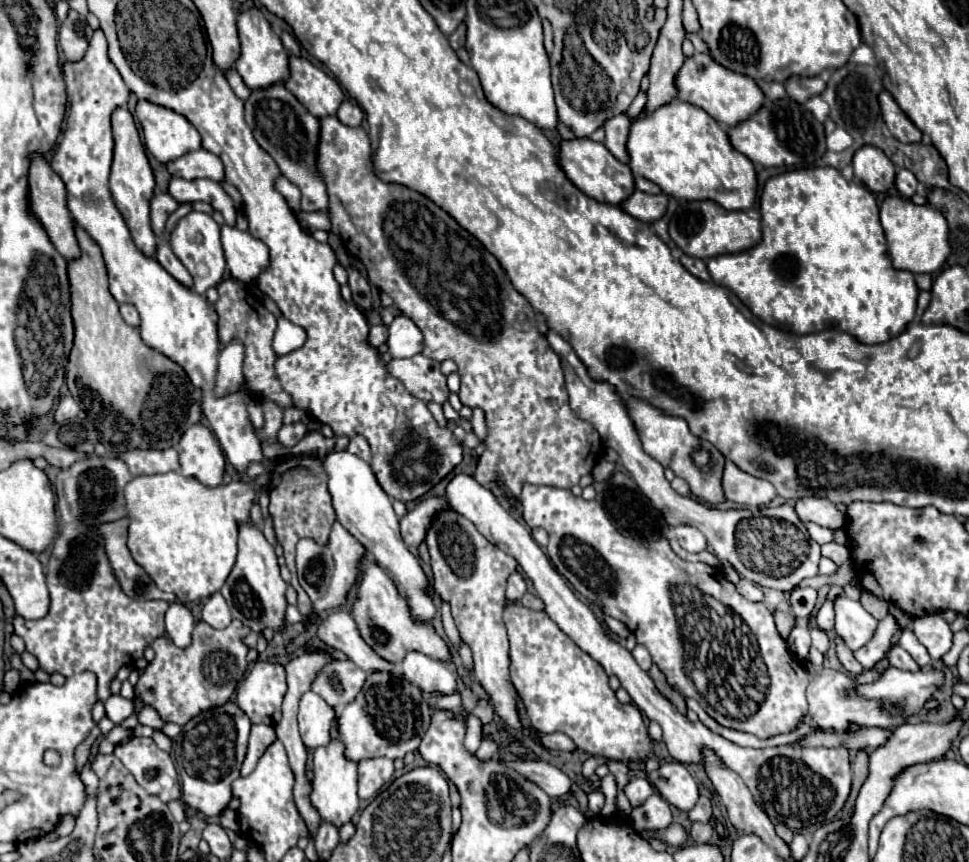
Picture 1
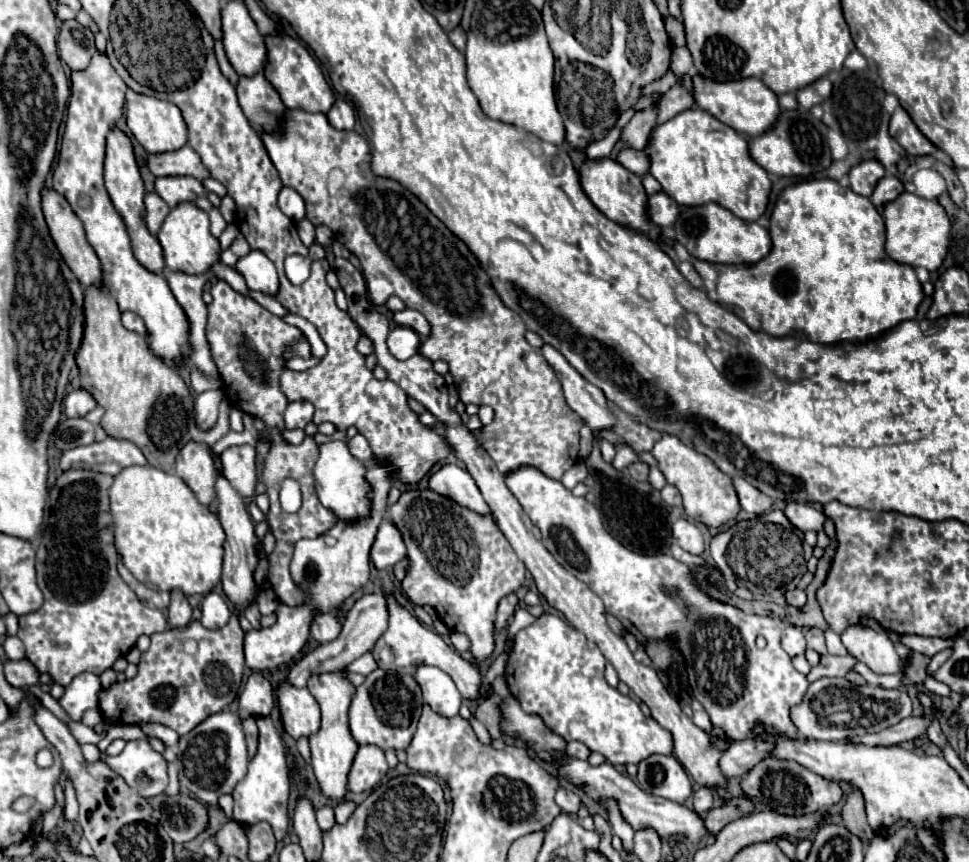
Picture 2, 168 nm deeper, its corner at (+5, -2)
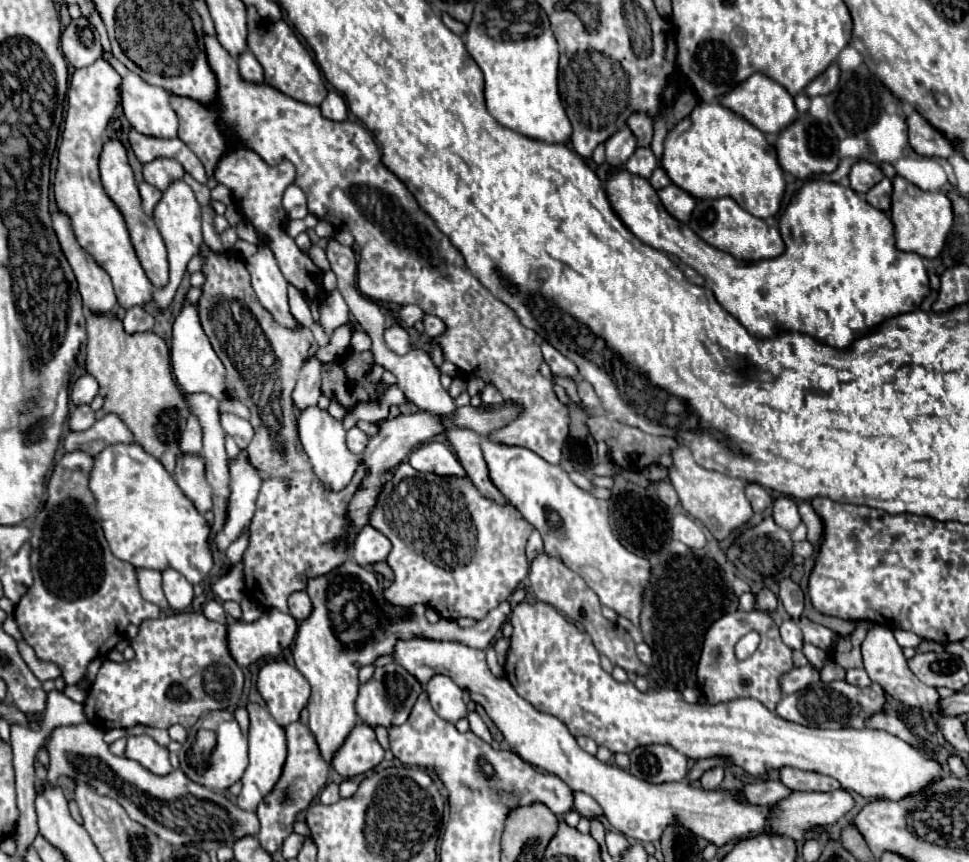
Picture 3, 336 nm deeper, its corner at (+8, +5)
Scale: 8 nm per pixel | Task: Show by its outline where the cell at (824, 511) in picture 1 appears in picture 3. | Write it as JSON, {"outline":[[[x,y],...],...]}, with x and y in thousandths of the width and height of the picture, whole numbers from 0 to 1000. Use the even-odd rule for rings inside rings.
{"outline":[[[804,577],[798,584],[798,600],[812,616],[818,616],[827,607],[827,597],[825,597],[822,584],[818,579],[814,579],[814,577]]]}

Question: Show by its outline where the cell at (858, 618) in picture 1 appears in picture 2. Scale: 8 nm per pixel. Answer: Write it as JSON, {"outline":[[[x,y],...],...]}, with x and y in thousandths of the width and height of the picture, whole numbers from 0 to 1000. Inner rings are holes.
{"outline":[[[883,724],[873,729],[869,745],[883,766],[892,768],[904,782],[925,782],[929,777],[923,745],[912,731],[904,733],[900,729],[890,729]]]}

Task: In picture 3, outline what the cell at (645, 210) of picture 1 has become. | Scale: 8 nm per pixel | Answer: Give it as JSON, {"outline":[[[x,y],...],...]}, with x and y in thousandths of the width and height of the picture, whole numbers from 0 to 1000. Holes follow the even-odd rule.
{"outline":[[[692,212],[684,219],[680,219],[678,224],[680,224],[680,231],[690,249],[695,249],[699,256],[705,256],[705,259],[711,256],[711,249],[717,240],[717,231],[709,222],[705,222]]]}

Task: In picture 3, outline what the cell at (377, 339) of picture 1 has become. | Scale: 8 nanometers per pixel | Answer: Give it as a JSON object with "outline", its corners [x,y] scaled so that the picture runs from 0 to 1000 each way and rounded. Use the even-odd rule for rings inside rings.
{"outline":[[[368,382],[368,384],[364,386],[364,391],[362,391],[362,405],[364,405],[364,407],[379,407],[379,405],[383,405],[383,393],[381,393],[381,389],[377,389],[377,384]]]}

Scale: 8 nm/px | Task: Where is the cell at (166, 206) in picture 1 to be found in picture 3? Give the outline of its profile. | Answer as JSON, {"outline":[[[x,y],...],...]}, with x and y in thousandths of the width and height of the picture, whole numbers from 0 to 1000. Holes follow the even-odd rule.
{"outline":[[[150,210],[143,215],[143,224],[146,224],[146,231],[148,231],[148,245],[156,252],[160,238],[166,233],[168,224],[162,217],[158,217],[158,215],[150,212]]]}

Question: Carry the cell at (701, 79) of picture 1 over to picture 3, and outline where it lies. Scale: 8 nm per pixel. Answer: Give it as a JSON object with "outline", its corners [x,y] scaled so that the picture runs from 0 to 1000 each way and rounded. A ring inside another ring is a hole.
{"outline":[[[777,85],[773,92],[763,96],[761,101],[756,101],[752,108],[744,110],[742,119],[746,124],[754,126],[756,131],[761,131],[763,136],[767,136],[769,140],[773,140],[775,145],[779,145],[789,157],[802,157],[806,150],[810,150],[822,136],[818,113],[804,96],[800,96],[798,92],[794,92],[787,85]]]}

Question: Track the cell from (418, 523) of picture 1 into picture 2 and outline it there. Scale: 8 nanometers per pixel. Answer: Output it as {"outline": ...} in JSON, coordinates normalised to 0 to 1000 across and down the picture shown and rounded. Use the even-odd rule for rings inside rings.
{"outline":[[[396,603],[390,613],[388,626],[382,638],[382,652],[386,654],[386,659],[396,661],[396,659],[405,659],[417,645],[419,645],[419,633],[415,629],[411,613],[405,606]]]}

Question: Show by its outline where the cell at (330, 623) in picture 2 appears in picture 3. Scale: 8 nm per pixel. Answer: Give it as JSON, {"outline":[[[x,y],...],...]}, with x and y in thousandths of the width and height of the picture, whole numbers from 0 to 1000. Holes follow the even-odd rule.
{"outline":[[[307,686],[298,693],[298,711],[307,718],[307,720],[315,720],[323,709],[321,695],[315,686]]]}

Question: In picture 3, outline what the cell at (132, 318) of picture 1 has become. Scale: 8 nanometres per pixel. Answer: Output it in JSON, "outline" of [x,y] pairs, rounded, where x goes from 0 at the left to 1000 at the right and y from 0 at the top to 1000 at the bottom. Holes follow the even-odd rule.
{"outline":[[[135,356],[129,361],[127,379],[131,386],[143,386],[143,384],[156,384],[160,377],[160,368],[152,363],[148,356]]]}

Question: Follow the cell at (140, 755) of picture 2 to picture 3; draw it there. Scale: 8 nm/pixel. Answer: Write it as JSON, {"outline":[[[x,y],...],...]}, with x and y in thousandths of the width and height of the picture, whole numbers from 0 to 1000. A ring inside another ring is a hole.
{"outline":[[[154,853],[131,855],[129,878],[146,885],[150,892],[154,892],[160,899],[172,899],[172,897],[176,897],[174,871],[170,867],[162,864],[160,857],[156,857]]]}

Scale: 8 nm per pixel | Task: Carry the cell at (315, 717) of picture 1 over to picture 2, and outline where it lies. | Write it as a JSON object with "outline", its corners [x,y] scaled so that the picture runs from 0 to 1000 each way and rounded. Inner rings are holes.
{"outline":[[[291,789],[285,796],[285,817],[293,847],[303,858],[320,854],[330,845],[330,821],[318,798],[305,798]]]}

